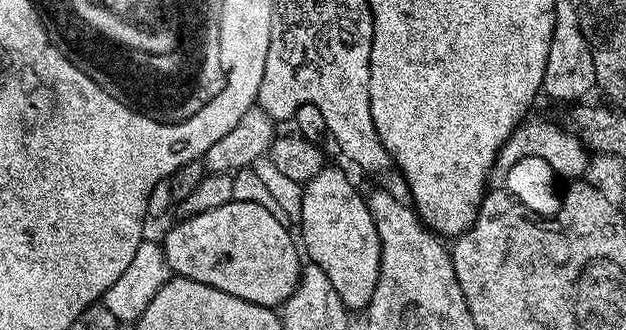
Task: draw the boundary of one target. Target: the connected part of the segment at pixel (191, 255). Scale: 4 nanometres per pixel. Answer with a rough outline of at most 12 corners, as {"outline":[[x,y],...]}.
{"outline":[[232,202],[163,238],[174,276],[277,309],[301,281],[290,228]]}

